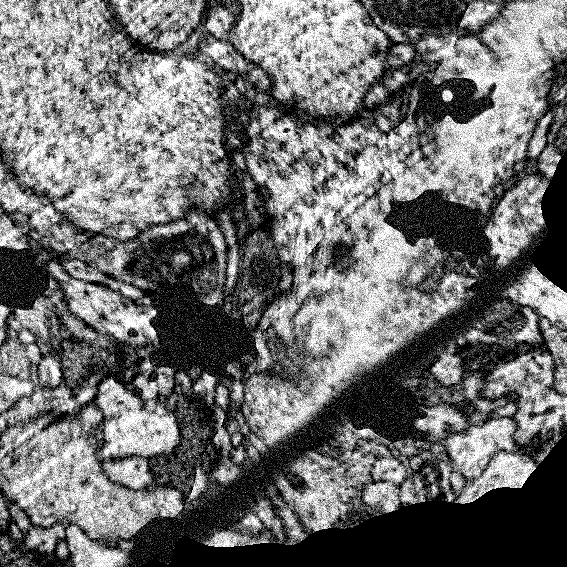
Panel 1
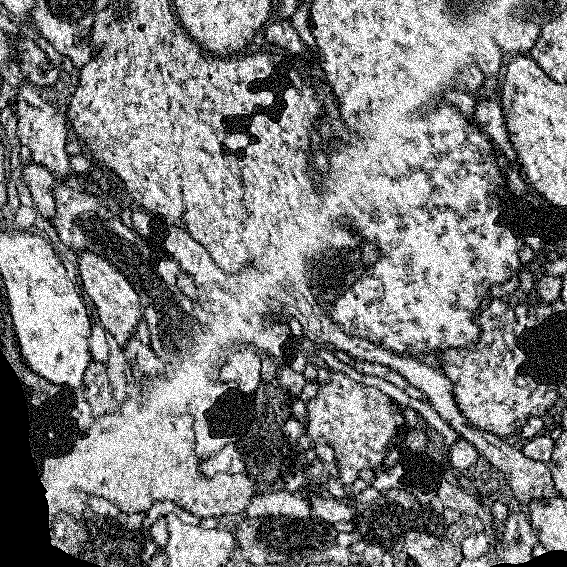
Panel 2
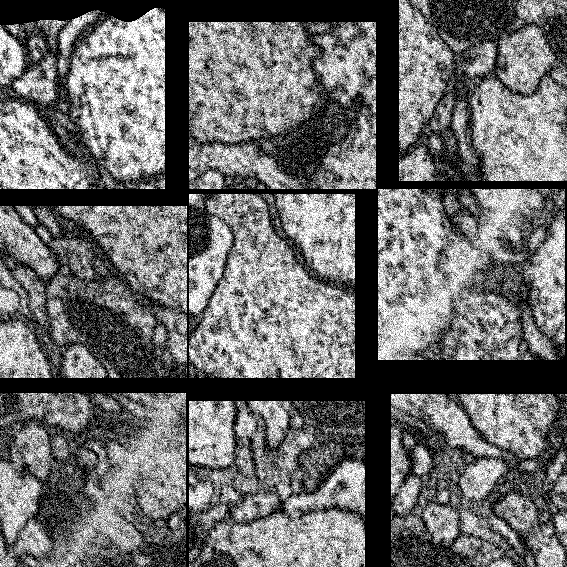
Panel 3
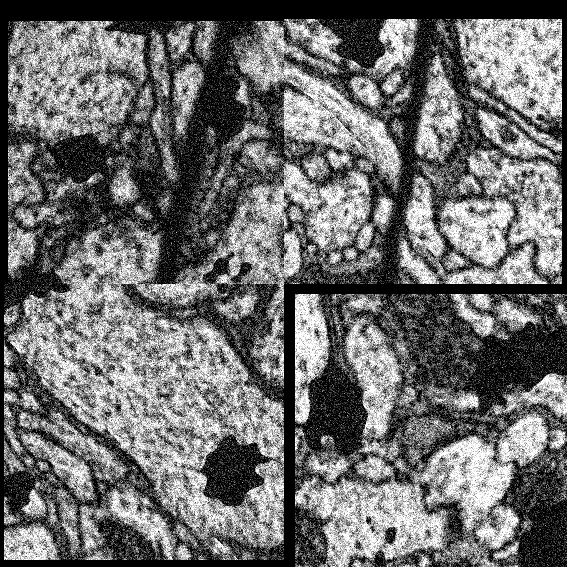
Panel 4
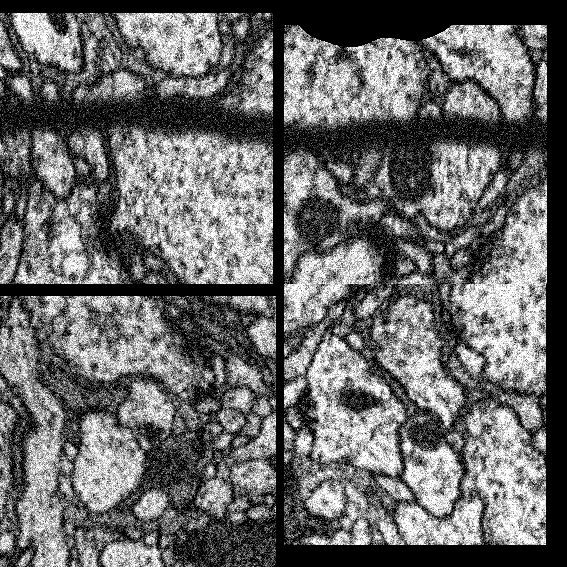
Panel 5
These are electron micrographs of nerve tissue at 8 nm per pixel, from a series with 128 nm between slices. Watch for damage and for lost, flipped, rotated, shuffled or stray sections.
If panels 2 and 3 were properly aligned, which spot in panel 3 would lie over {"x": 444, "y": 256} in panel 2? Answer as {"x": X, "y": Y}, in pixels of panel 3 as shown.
{"x": 407, "y": 271}

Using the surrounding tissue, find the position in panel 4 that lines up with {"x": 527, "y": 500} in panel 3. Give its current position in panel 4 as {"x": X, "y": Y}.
{"x": 424, "y": 199}

